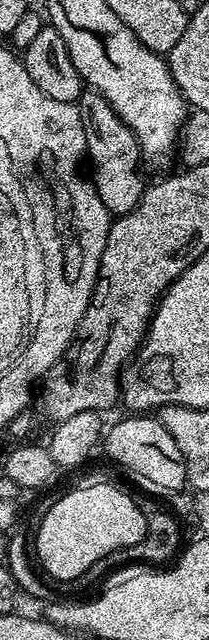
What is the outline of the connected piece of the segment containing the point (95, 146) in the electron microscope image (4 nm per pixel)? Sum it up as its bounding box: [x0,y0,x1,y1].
[76,89,144,216]

